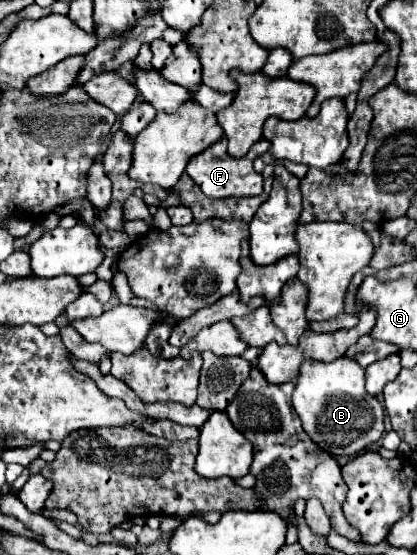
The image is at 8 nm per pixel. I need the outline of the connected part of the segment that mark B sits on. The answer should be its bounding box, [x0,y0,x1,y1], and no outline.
[293,357,385,457]

